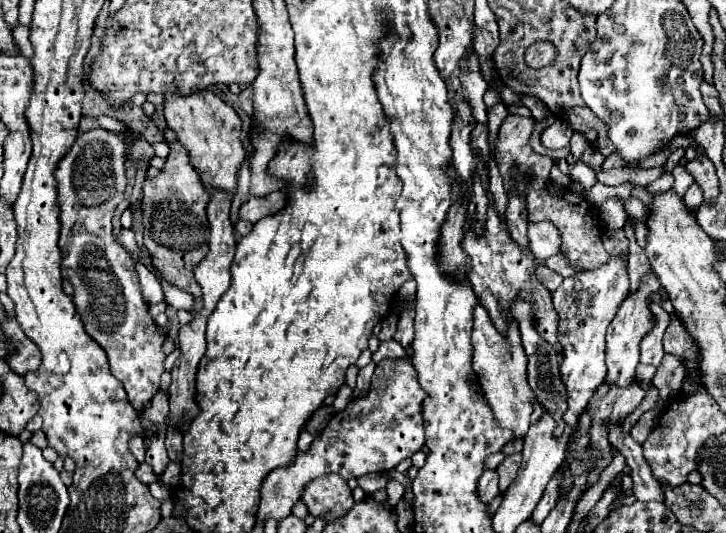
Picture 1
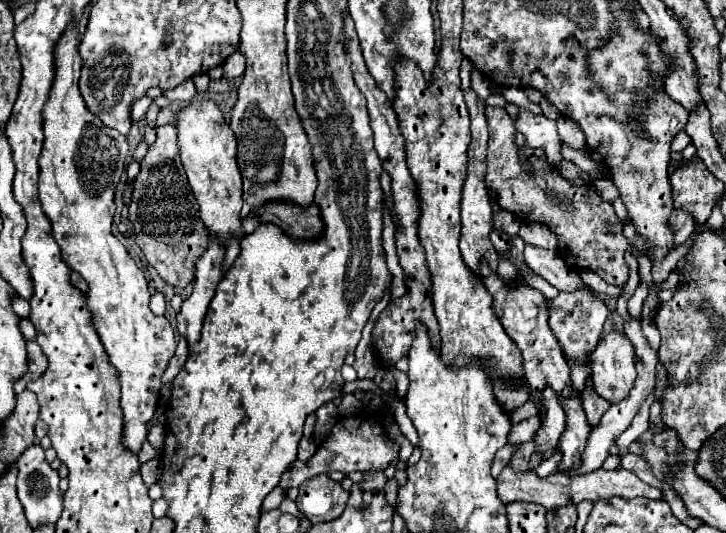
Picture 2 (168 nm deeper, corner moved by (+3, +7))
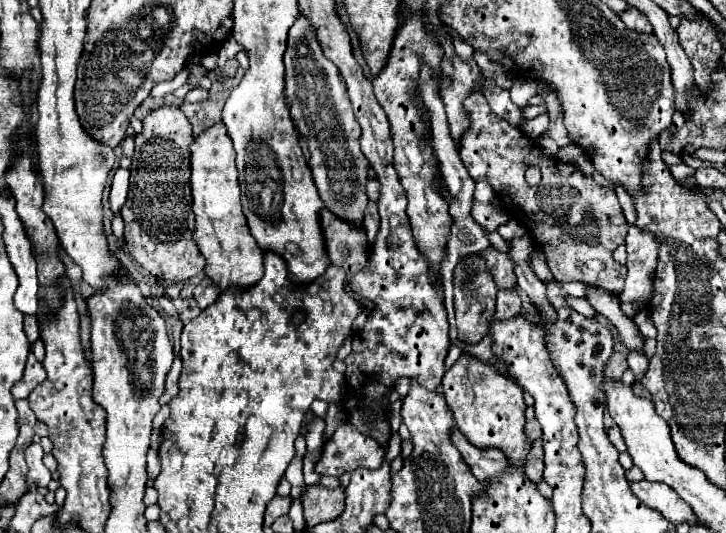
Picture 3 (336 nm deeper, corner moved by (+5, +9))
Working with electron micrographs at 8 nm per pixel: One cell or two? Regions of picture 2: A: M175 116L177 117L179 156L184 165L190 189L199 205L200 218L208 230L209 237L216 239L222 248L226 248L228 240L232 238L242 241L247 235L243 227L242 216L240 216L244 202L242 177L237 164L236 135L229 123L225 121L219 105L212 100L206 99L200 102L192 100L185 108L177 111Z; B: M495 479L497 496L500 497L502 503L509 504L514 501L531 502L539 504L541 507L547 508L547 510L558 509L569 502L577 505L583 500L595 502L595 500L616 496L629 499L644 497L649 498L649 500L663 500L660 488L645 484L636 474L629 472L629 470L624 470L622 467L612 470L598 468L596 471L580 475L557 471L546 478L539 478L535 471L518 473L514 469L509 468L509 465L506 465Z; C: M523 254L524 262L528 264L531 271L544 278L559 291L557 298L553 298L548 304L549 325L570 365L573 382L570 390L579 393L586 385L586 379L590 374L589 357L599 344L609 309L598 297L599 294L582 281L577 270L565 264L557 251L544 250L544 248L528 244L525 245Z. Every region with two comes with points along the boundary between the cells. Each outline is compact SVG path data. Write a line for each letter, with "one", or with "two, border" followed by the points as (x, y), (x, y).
A: one
B: one
C: two, border (589, 288), (580, 288), (576, 291), (559, 291)

